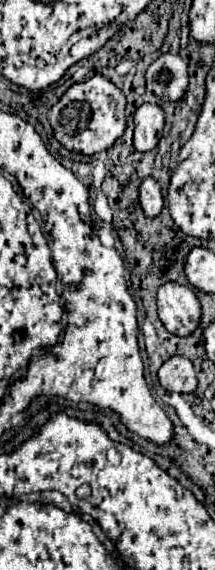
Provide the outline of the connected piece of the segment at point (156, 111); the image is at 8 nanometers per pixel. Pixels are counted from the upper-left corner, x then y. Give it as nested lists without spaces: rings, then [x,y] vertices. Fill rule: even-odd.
[[[142,104],[134,112],[134,148],[138,152],[154,150],[164,128],[164,110],[158,104]]]

